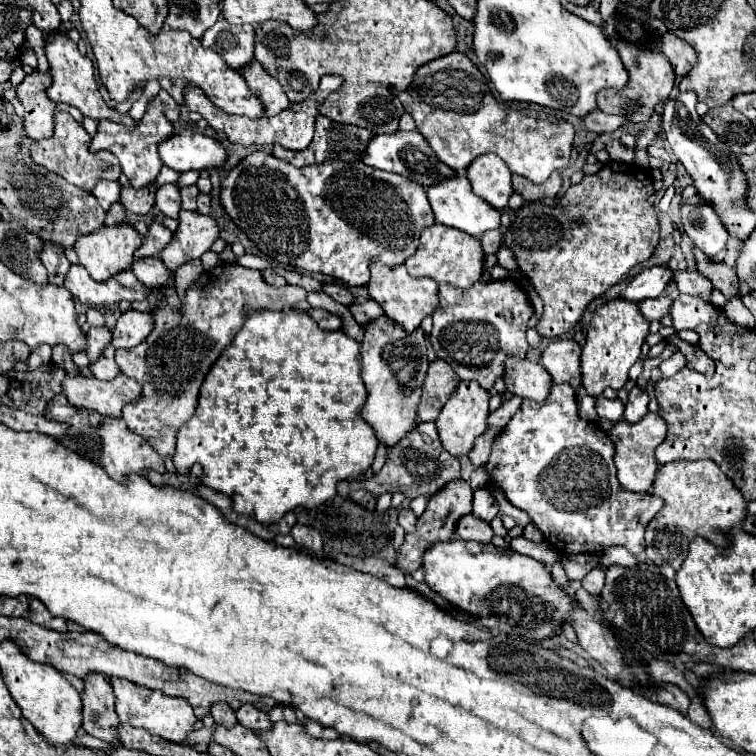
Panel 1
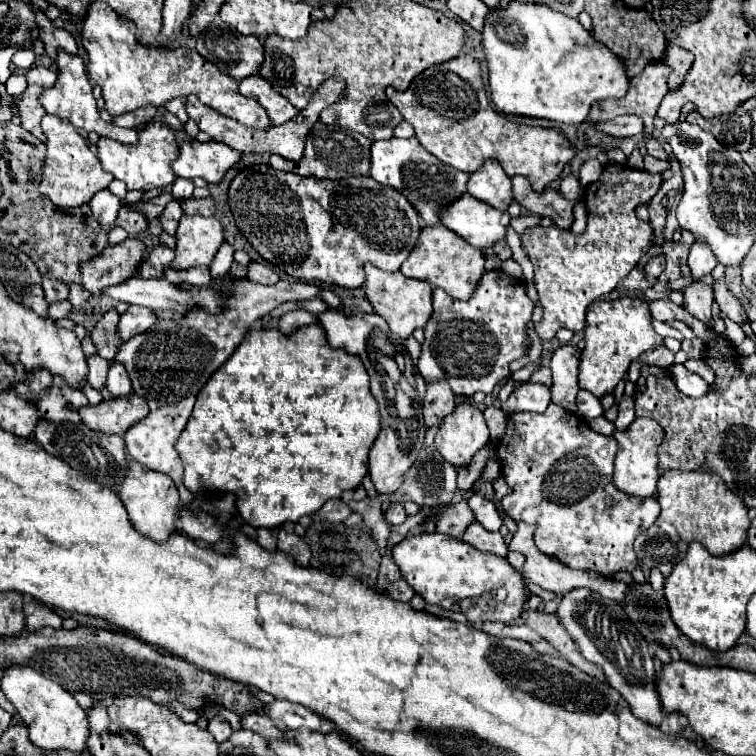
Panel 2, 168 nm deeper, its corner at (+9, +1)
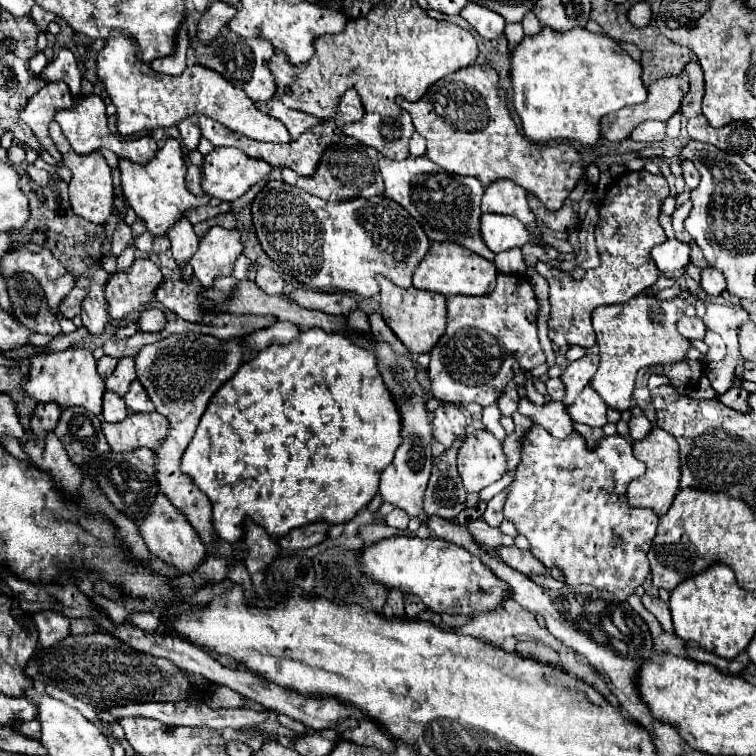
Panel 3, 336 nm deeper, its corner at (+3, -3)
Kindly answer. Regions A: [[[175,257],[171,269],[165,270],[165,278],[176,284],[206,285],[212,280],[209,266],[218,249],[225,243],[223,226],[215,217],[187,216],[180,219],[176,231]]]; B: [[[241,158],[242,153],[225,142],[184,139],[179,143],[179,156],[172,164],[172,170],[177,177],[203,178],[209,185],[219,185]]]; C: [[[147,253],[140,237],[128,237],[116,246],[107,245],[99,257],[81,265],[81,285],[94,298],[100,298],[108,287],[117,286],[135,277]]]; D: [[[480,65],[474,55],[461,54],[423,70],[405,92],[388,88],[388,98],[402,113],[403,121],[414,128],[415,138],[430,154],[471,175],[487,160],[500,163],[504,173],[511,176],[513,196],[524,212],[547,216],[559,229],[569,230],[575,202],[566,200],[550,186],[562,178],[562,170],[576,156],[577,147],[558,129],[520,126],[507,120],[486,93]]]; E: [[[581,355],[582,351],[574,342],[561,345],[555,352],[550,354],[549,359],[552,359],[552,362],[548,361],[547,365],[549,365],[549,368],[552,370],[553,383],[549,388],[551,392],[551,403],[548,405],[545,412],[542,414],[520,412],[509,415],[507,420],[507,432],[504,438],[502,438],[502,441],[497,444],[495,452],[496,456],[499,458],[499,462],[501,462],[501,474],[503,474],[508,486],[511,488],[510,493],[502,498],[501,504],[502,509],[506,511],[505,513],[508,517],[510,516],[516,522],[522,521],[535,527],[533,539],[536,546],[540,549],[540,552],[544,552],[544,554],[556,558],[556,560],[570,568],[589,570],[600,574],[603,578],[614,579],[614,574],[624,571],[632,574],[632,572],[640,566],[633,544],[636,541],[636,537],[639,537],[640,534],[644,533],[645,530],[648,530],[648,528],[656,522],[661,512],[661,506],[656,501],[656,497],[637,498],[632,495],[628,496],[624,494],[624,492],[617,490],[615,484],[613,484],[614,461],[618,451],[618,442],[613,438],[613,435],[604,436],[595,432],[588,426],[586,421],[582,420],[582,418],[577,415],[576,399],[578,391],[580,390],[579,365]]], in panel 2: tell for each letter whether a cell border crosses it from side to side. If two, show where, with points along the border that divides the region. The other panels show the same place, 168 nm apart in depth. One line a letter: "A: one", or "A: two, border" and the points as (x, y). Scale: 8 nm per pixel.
A: two, border (208, 267), (205, 265), (195, 265), (188, 269), (171, 269)
B: one
C: one
D: two, border (511, 177), (518, 174), (523, 176), (528, 181), (528, 184), (538, 193), (549, 187)
E: two, border (551, 403), (556, 403), (568, 412), (576, 415)

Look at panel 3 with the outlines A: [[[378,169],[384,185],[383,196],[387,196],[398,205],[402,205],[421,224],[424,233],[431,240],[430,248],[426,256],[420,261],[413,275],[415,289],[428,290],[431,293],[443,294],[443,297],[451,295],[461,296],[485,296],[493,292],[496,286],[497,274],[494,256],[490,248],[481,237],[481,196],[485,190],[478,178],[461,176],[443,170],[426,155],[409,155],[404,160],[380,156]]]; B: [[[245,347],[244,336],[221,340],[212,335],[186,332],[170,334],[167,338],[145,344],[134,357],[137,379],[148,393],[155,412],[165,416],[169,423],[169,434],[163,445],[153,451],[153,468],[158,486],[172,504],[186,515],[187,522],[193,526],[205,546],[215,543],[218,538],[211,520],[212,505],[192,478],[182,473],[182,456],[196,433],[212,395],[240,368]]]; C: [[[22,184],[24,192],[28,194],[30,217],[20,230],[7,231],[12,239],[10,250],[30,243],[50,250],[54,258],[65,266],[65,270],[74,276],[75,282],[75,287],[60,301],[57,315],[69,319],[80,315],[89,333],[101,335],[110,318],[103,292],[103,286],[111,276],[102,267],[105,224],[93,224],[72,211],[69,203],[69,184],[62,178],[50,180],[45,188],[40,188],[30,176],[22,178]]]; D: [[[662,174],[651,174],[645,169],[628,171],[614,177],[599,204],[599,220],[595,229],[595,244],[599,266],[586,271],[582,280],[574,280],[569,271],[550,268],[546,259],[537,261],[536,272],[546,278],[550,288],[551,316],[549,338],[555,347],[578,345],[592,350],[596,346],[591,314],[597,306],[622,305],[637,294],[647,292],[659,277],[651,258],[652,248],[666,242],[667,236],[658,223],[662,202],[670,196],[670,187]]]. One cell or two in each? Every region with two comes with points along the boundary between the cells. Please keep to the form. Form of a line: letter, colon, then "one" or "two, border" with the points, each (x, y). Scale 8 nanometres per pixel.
A: two, border (431, 241), (453, 241), (492, 261)
B: one
C: two, border (75, 287), (80, 287), (85, 291), (81, 303), (81, 312), (78, 314)
D: one

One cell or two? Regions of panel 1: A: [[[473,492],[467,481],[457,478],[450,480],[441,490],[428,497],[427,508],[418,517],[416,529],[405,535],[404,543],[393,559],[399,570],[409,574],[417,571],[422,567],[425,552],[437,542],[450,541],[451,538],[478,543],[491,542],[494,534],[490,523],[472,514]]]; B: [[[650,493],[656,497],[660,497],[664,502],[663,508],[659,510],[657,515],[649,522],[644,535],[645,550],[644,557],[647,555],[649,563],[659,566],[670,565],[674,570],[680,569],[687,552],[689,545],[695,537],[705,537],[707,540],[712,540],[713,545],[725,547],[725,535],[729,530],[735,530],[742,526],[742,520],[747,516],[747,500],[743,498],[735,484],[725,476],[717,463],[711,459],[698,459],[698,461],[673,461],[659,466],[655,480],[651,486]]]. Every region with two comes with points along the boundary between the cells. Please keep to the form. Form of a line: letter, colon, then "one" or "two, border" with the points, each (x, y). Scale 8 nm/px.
A: two, border (471, 513), (465, 513), (456, 522), (453, 528), (454, 537)
B: one

